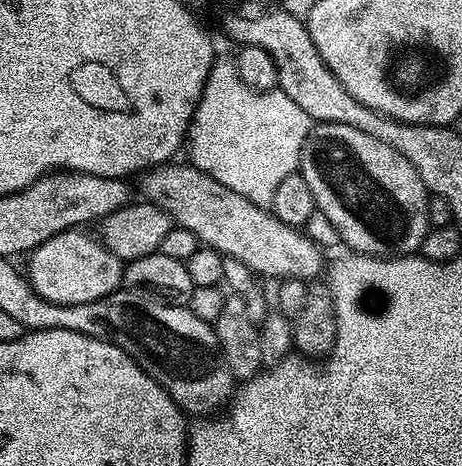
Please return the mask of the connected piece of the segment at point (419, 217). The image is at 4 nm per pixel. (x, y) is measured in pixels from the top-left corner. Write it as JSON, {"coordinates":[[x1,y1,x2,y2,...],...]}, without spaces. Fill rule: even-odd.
{"coordinates":[[316,123,303,147,301,171,303,177,309,182,309,190,313,190,316,209,321,214,325,214,330,222,333,222,342,243,346,246,348,244,351,247,348,249,352,253,361,256,409,256,419,252,421,242,427,237,429,231,429,206,427,205,429,193,421,182,421,174,417,174,417,170,413,170,413,162,409,162,409,158,405,158,405,154,393,150,393,146,385,146,385,142,377,142,377,138,372,138,370,134,365,134,361,130,353,130,353,126]]}

